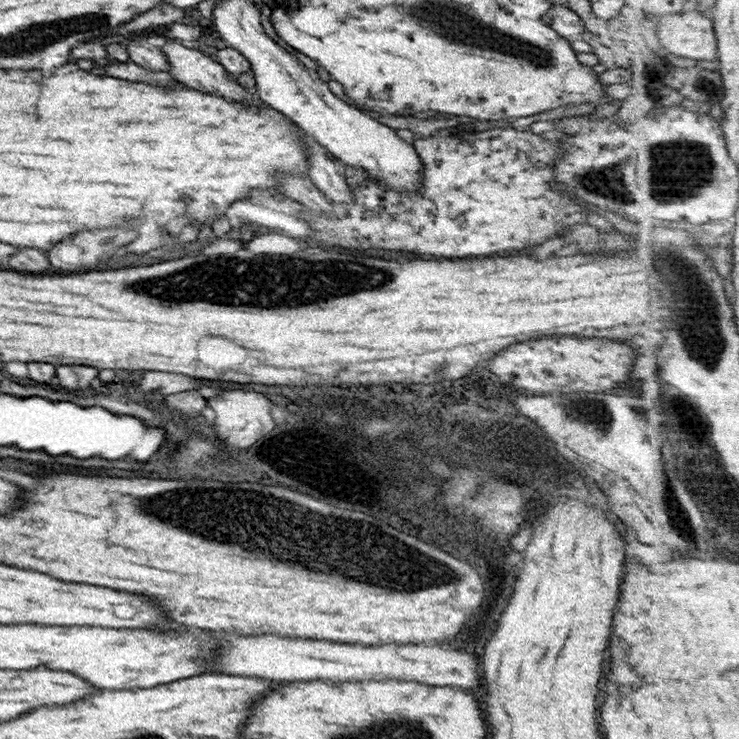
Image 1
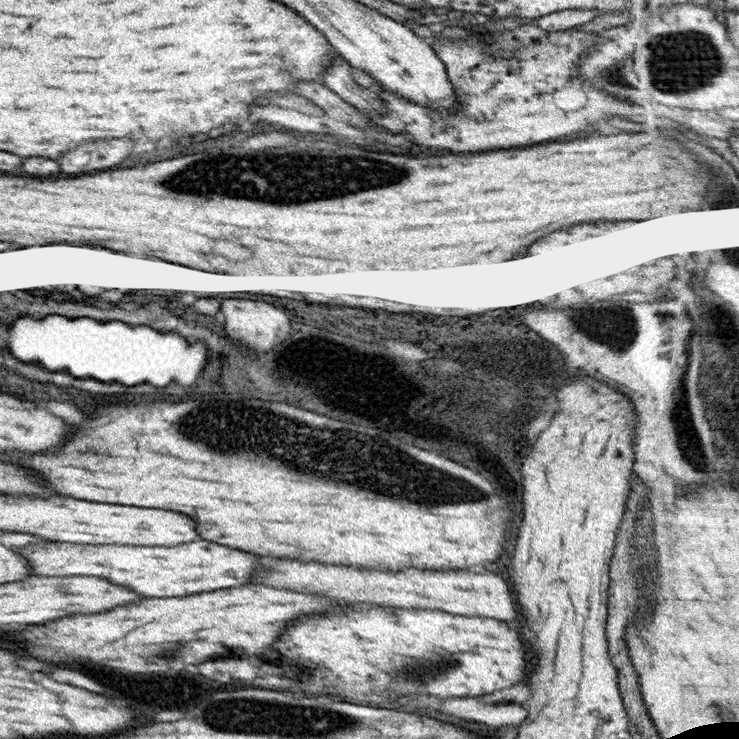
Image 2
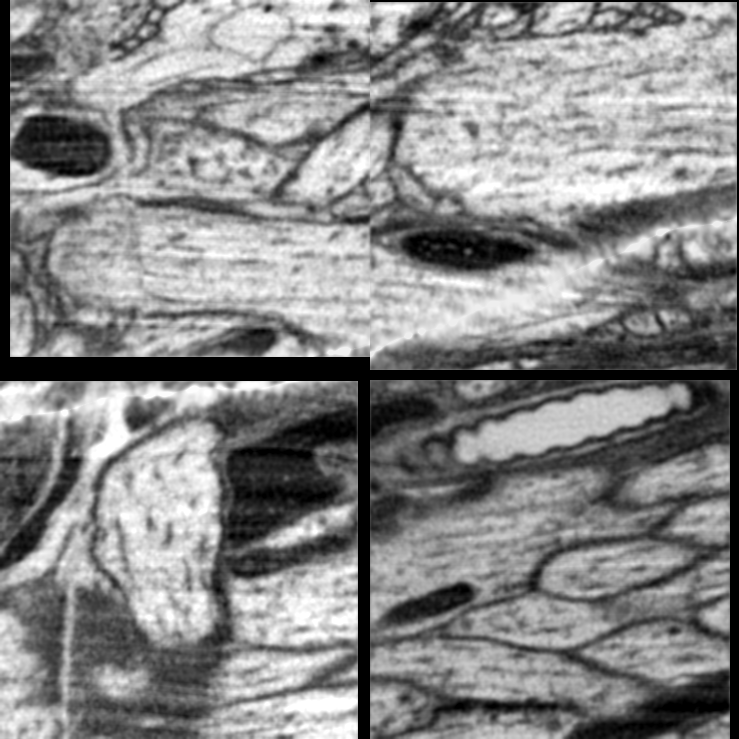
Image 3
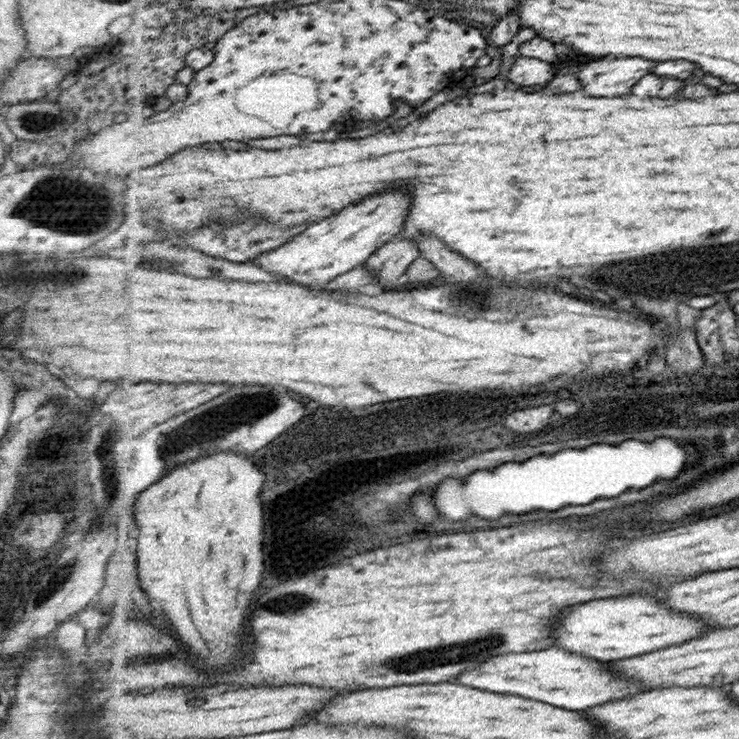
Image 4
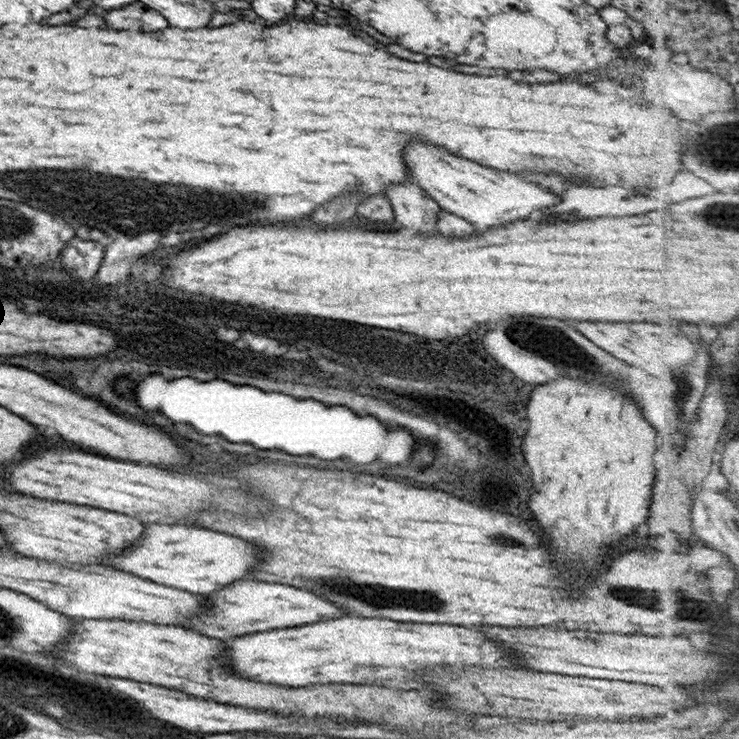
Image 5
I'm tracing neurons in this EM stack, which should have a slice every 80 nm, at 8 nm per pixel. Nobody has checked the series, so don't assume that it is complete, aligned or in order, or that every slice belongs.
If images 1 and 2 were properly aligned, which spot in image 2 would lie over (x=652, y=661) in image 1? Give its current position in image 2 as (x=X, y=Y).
(x=659, y=582)

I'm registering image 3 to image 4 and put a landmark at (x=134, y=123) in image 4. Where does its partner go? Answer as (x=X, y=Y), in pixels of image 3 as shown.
(x=104, y=66)

